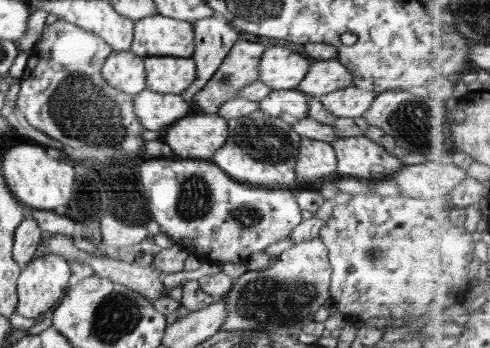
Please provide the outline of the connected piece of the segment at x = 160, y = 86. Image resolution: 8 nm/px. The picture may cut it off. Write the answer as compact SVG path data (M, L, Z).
M148 57L144 63L147 88L156 93L180 95L196 77L192 58Z

